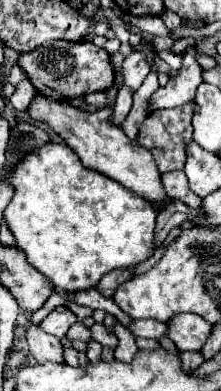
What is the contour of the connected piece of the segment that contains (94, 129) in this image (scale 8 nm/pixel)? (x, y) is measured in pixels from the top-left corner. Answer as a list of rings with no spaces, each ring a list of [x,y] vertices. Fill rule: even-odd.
[[[36,94],[36,98],[28,106],[28,114],[32,120],[50,124],[52,130],[56,130],[56,134],[60,134],[66,140],[66,144],[80,156],[80,160],[86,168],[96,170],[96,172],[120,182],[124,188],[132,190],[136,196],[142,196],[144,200],[156,204],[156,206],[164,204],[168,200],[168,194],[160,180],[160,172],[158,172],[154,156],[144,146],[130,140],[122,128],[108,126],[108,117],[112,114],[113,108],[114,103],[107,108],[96,110],[96,112],[84,112],[80,108],[62,104],[54,98],[44,98],[44,96]]]

